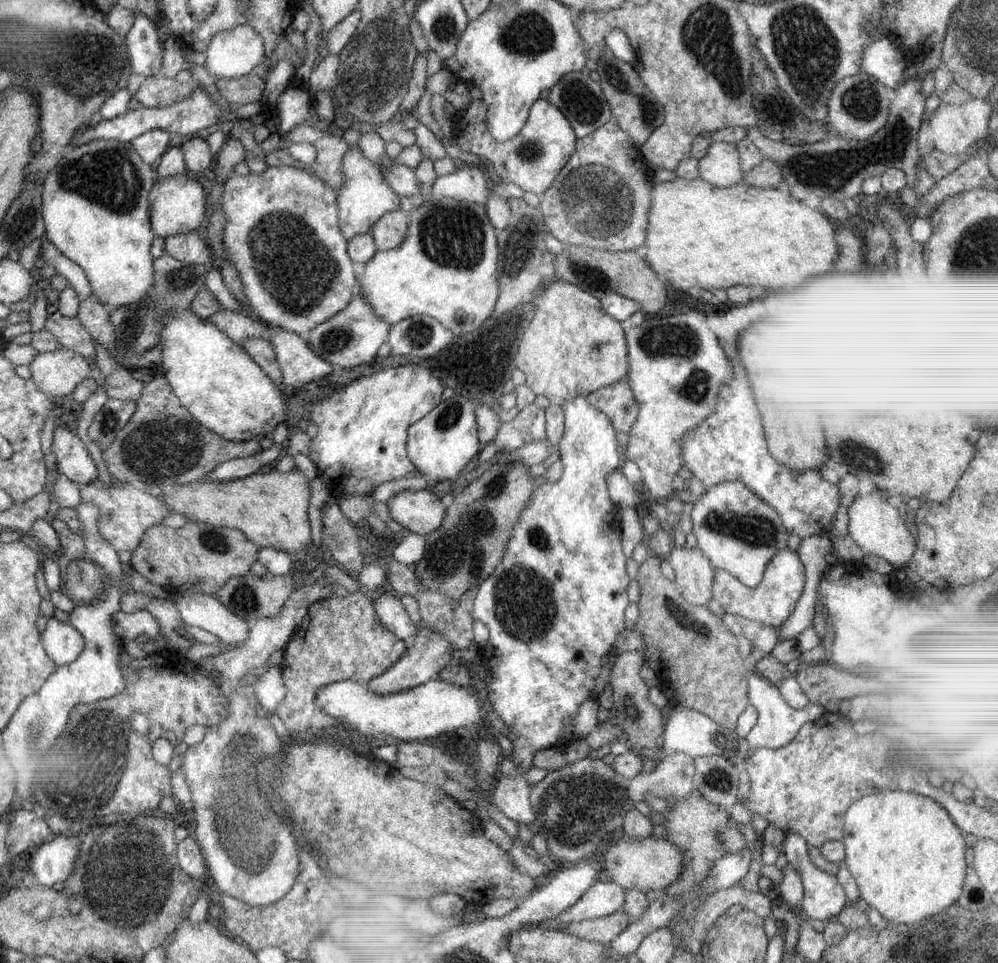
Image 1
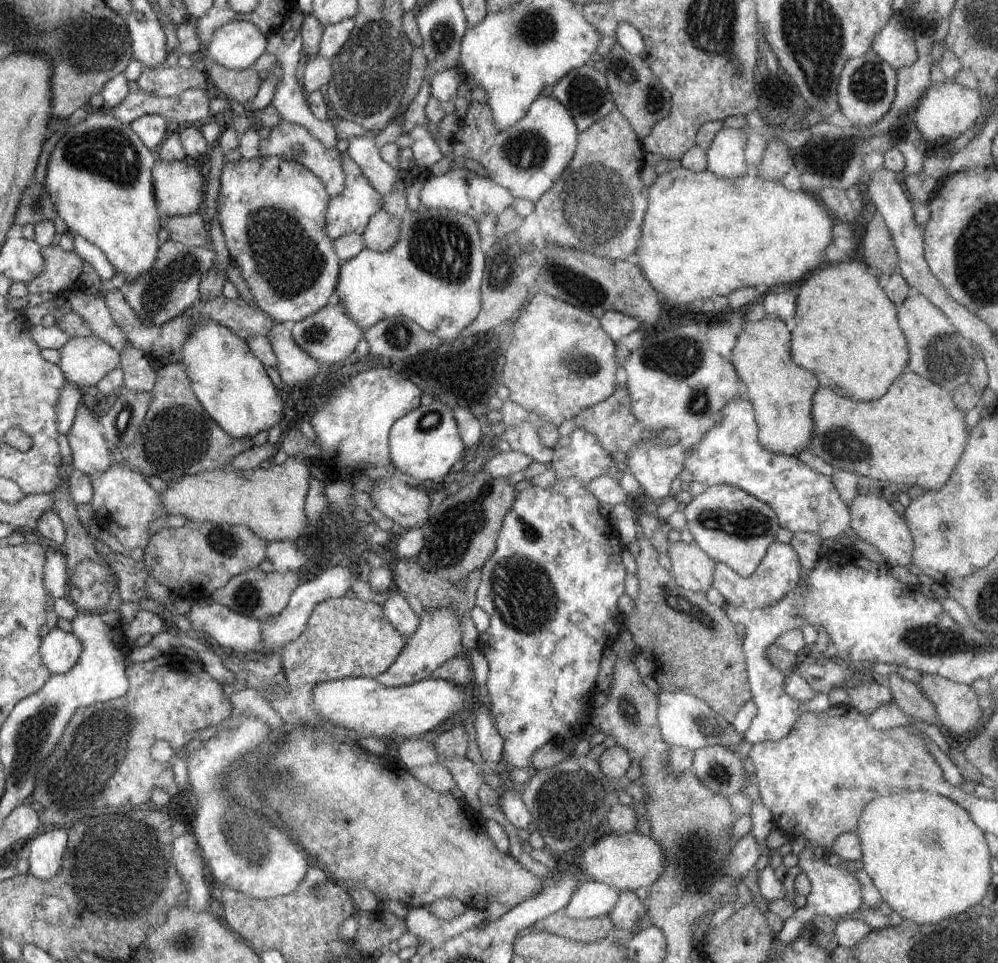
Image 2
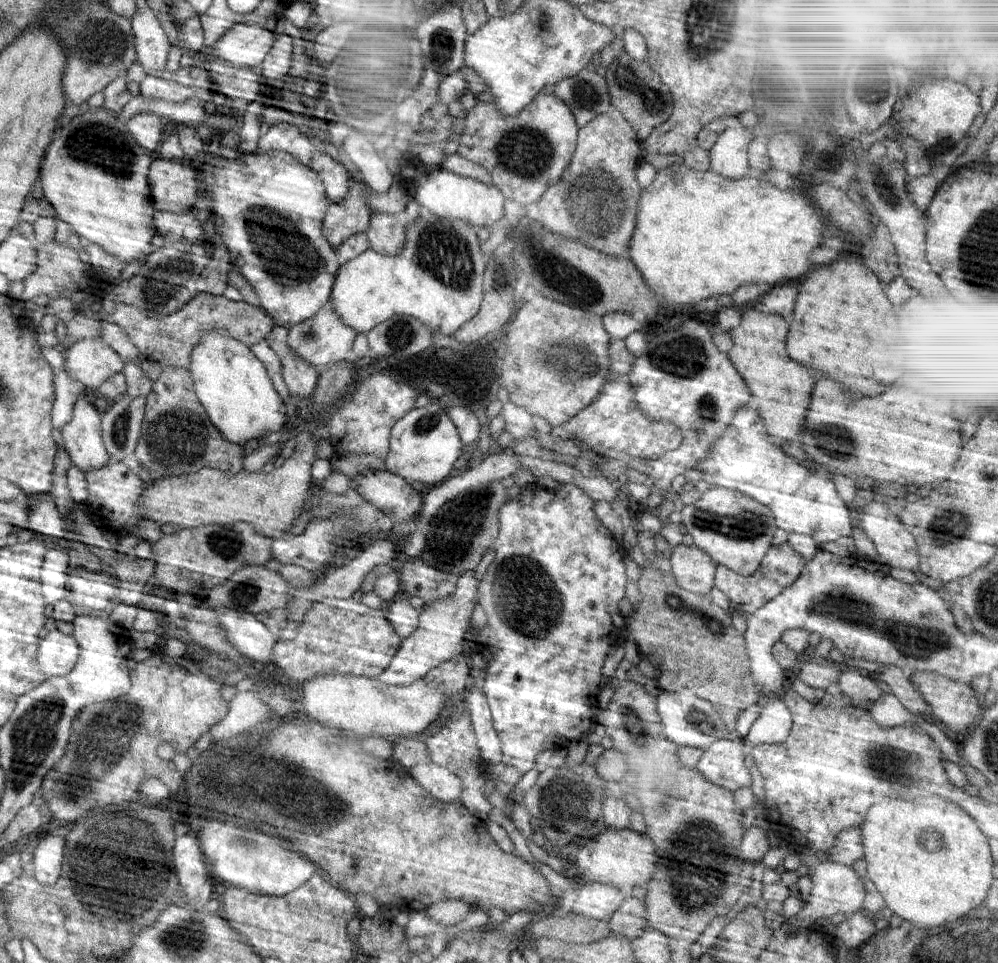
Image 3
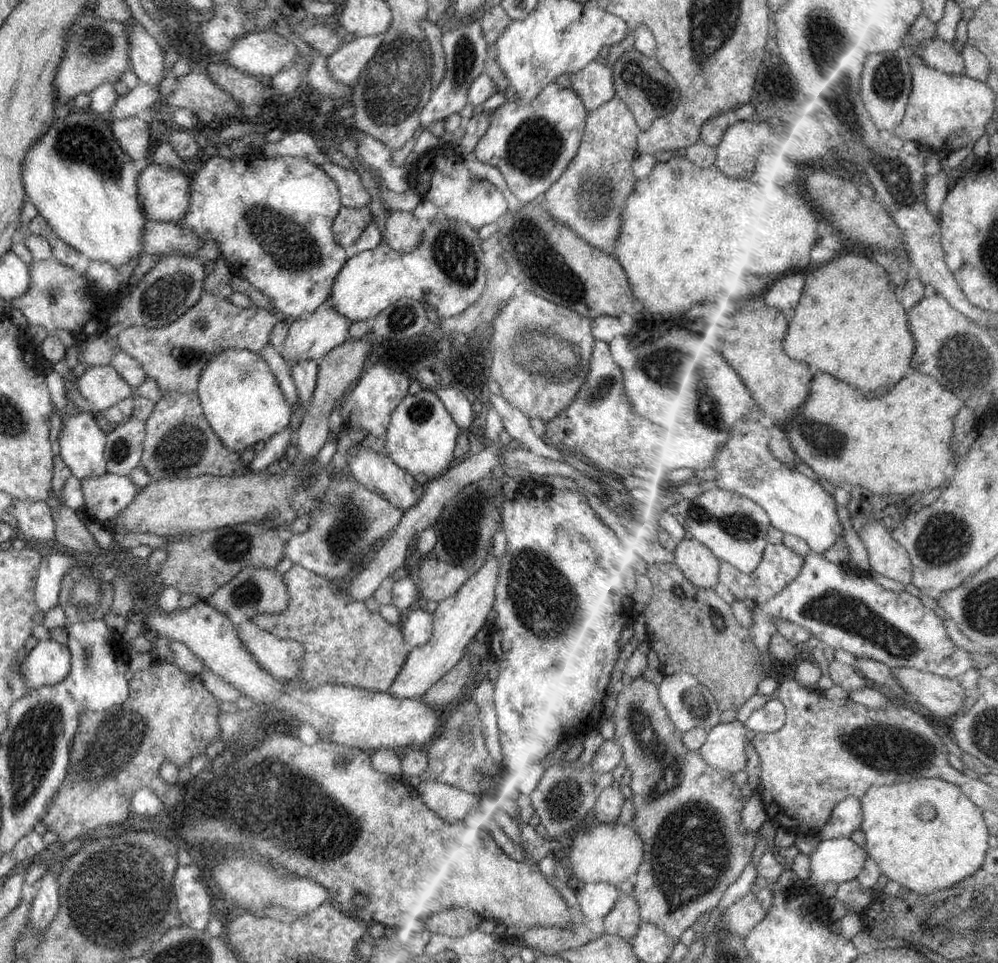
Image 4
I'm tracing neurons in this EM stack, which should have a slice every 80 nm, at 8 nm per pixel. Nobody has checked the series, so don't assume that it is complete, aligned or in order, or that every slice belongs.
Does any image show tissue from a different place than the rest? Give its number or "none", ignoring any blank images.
none

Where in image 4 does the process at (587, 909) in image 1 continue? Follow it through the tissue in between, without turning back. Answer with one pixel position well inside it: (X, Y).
(597, 900)

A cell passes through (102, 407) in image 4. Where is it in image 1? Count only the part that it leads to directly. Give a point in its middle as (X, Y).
(57, 373)

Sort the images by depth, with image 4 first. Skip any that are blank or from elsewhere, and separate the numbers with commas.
4, 3, 2, 1

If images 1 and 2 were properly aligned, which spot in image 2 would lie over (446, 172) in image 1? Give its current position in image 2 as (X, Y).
(438, 175)

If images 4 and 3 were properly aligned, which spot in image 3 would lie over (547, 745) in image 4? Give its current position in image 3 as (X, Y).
(543, 751)

